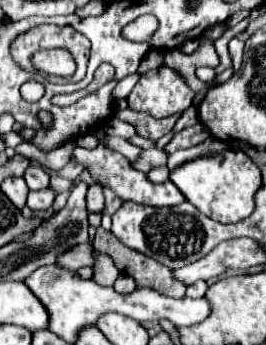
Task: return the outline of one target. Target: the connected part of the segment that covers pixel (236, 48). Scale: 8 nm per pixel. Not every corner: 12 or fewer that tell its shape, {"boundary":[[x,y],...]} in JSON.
{"boundary":[[236,37],[228,43],[234,71],[242,65],[244,43]]}

